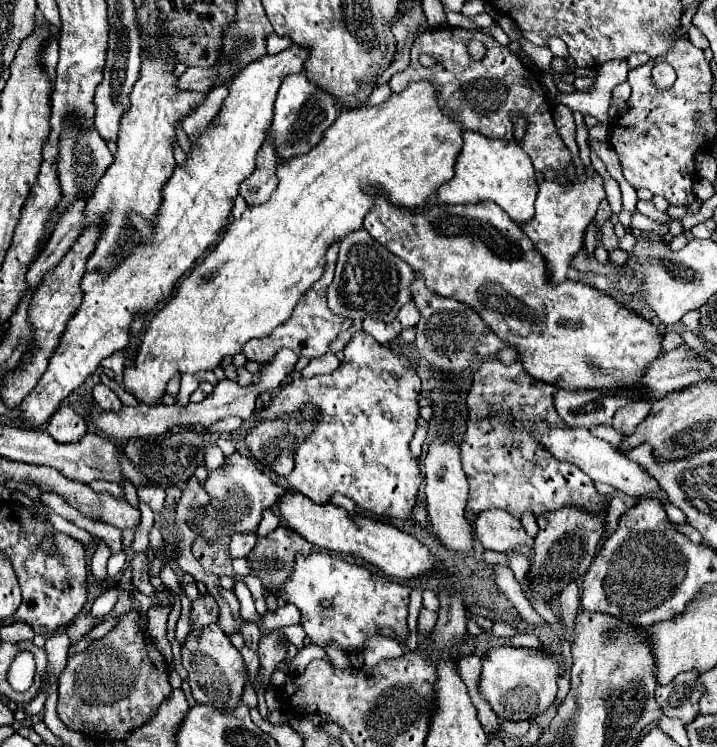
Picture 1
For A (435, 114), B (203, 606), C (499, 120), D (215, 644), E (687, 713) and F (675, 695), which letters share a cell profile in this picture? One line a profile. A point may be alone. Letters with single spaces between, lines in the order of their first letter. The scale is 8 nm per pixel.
A
B
C
D
E F

